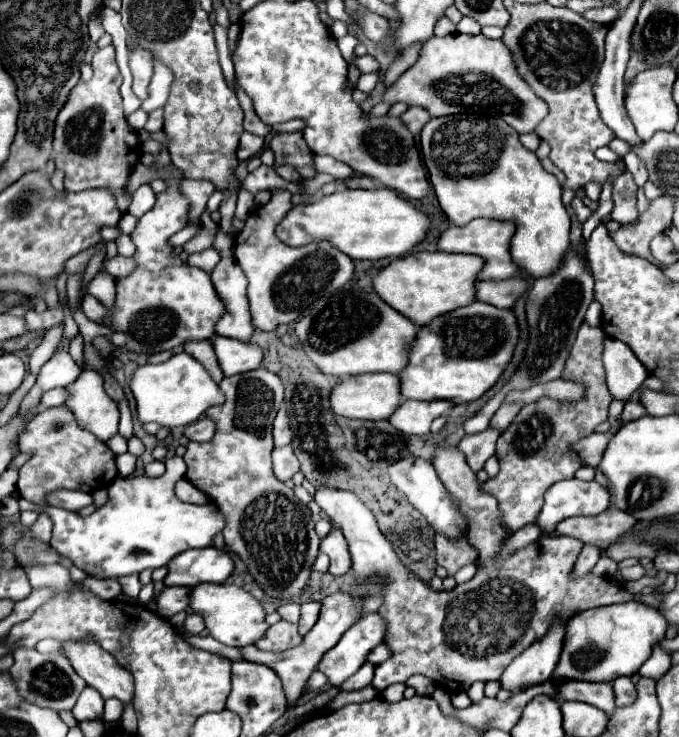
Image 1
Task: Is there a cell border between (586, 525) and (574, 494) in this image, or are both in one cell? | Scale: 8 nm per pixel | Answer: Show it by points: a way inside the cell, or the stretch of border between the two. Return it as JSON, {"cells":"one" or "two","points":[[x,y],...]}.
{"cells":"two","points":[[554,532],[558,522],[566,518],[597,516],[607,510]]}

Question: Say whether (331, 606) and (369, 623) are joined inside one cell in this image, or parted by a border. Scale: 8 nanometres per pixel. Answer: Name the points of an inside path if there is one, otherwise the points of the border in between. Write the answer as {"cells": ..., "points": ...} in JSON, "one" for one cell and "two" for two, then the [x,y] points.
{"cells":"two","points":[[317,669],[322,656],[336,646],[344,632],[347,632],[359,620],[361,615]]}

